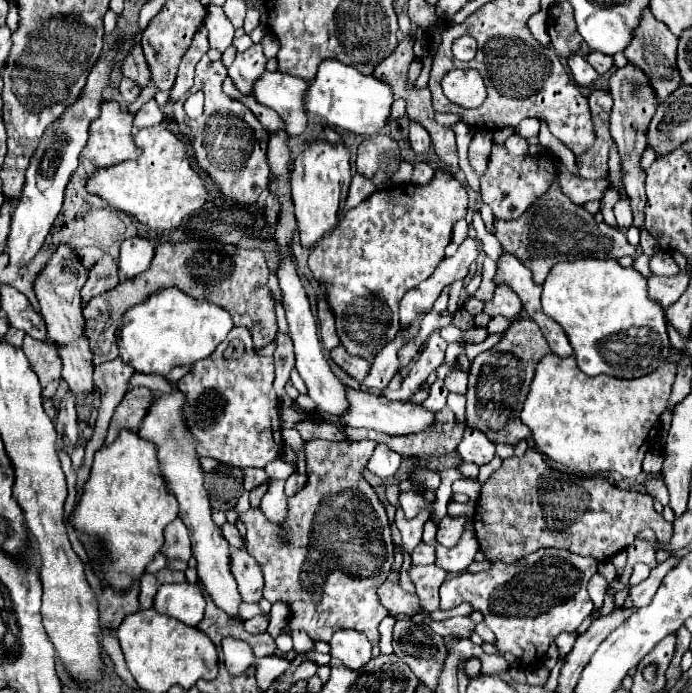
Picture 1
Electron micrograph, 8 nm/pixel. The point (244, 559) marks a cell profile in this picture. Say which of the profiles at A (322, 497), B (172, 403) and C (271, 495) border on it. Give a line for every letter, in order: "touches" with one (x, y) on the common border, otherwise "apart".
A: touches (259, 566)
B: touches (233, 577)
C: apart

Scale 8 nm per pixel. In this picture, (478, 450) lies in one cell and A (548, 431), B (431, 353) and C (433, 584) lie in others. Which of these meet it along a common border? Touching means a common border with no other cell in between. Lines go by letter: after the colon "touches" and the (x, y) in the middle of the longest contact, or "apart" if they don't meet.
A: apart
B: apart
C: apart

